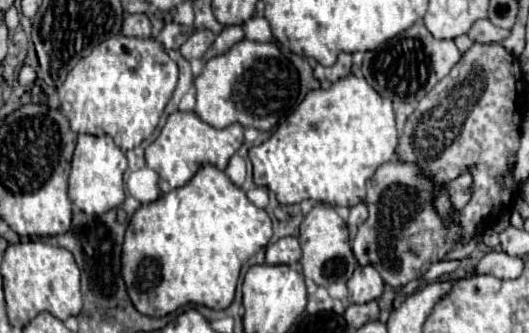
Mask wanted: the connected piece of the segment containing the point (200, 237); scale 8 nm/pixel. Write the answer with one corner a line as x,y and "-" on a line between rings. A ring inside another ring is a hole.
203,165
203,167
197,171
197,175
195,175
187,185
163,193
157,200
151,203
142,204
139,209
135,211
135,215
131,217
129,227
127,227
127,231
125,231
125,243
123,243
123,255
121,255
121,271
123,271
123,281
125,281
125,285
127,285
129,299
133,301
133,305
135,305
135,309
137,309
139,313
149,315
149,317
165,317
165,315
173,313
175,309
183,307
185,303
197,303
197,305
205,305
205,307
211,307
211,309
227,309
227,307
231,305
233,297
235,297
235,287
237,287
237,281
239,281
239,273
241,273
243,263
245,263
249,257
253,257
259,249
263,249
263,247
269,243
269,239
271,239
271,219
269,219
269,215
267,215
263,209
255,207
255,205
247,199
245,191
239,189
237,185
233,185
223,171
219,171
219,169
213,167
213,165

